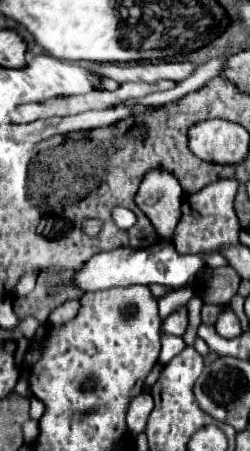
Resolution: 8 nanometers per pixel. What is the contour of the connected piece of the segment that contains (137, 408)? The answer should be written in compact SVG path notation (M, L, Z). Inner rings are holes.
M147 391L141 393L139 397L135 397L133 405L129 407L129 413L127 413L127 431L131 435L143 433L151 411L153 411L153 397Z

